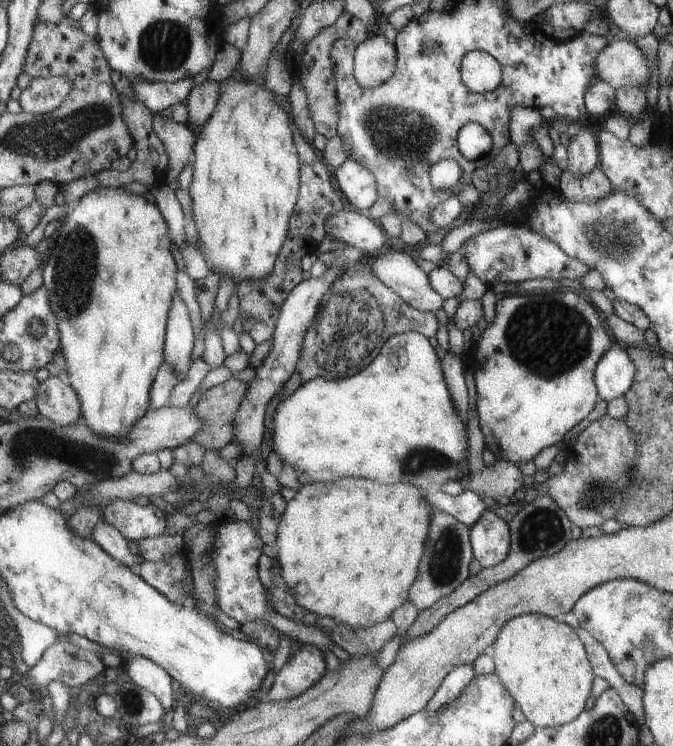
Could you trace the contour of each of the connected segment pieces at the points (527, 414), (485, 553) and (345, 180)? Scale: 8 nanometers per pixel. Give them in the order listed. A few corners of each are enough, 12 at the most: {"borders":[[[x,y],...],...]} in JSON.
{"borders":[[[576,292],[495,304],[465,363],[497,460],[599,402],[610,338]],[[486,509],[470,528],[482,567],[508,556],[509,524]],[[348,158],[334,171],[346,202],[367,213],[379,196],[369,167]]]}

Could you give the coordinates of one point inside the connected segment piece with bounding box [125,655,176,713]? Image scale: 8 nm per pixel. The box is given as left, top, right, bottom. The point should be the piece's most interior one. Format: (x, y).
(143, 671)

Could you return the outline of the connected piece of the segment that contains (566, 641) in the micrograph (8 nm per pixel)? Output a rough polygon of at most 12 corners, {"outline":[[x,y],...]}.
{"outline":[[504,626],[495,673],[536,727],[584,711],[595,672],[572,626]]}

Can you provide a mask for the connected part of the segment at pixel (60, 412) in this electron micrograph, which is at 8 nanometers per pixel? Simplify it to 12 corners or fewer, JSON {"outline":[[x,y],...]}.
{"outline":[[53,375],[39,383],[39,414],[60,426],[81,422],[77,391]]}

